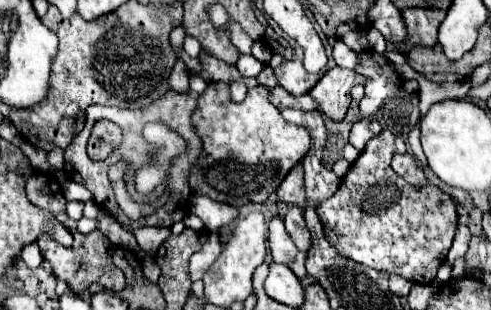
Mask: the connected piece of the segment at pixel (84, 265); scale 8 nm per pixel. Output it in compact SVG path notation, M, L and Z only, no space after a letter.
M74 231L74 243L72 247L62 247L58 241L54 241L52 237L40 237L38 247L44 255L44 259L52 265L52 271L58 279L64 279L68 283L68 287L76 293L84 293L88 289L90 283L100 283L106 289L120 293L126 287L124 281L124 273L112 263L112 253L114 253L114 243L102 233L102 231L92 231L88 235L82 235L78 231Z

